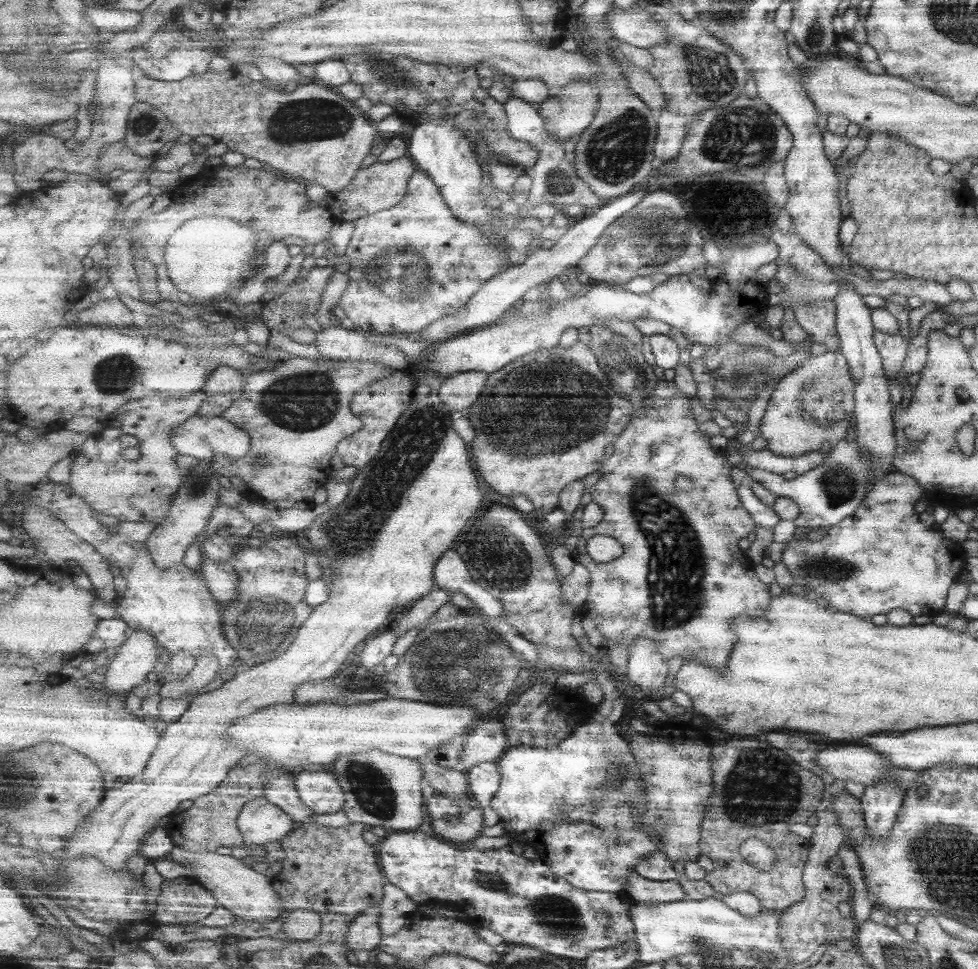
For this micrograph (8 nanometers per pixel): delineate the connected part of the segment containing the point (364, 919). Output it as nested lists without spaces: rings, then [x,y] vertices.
[[[379,905],[363,912],[363,916],[355,918],[350,926],[350,932],[347,934],[347,943],[345,946],[349,950],[373,950],[379,946],[384,936],[379,928],[381,923],[381,908]]]

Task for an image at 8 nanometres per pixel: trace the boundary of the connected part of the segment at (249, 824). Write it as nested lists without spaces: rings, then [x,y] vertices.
[[[259,797],[245,803],[238,816],[238,827],[247,845],[281,842],[298,824],[268,798]]]

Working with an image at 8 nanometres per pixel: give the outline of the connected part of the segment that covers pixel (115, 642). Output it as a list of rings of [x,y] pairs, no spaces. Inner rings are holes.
[[[118,616],[114,619],[103,619],[89,644],[86,644],[84,653],[100,652],[112,648],[118,650],[127,642],[130,633],[129,625]]]

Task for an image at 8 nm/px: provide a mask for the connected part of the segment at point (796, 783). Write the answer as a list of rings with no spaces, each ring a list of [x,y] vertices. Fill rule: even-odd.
[[[731,740],[727,744],[715,744],[713,748],[712,769],[714,772],[714,787],[712,805],[708,808],[702,824],[702,852],[709,857],[714,869],[707,873],[706,879],[716,892],[723,895],[732,892],[748,892],[759,898],[763,910],[783,912],[790,906],[804,900],[806,885],[804,872],[810,855],[809,839],[797,836],[791,832],[790,826],[795,823],[805,823],[817,812],[822,804],[826,785],[823,780],[811,772],[795,764],[785,752],[769,746],[759,740]],[[749,839],[765,841],[776,852],[774,867],[765,872],[749,864],[745,856],[739,856],[739,846]]]

